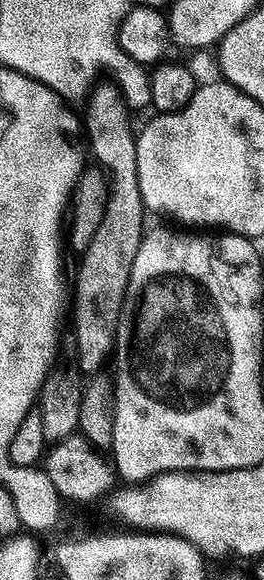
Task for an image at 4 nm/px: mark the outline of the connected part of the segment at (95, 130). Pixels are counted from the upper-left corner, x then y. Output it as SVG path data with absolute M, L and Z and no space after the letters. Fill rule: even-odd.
M98 81L90 89L84 99L83 134L87 139L87 150L98 167L107 173L109 195L107 208L103 212L103 220L99 220L99 228L95 228L95 236L85 250L80 251L81 263L77 266L77 283L71 286L71 318L73 314L73 346L77 349L75 365L82 375L92 376L102 369L101 364L114 353L117 345L117 329L123 312L123 304L127 296L127 284L131 280L131 268L135 264L135 252L139 252L139 244L146 233L145 201L139 192L139 168L137 167L137 140L135 126L129 119L131 107L125 102L123 92L116 82Z

